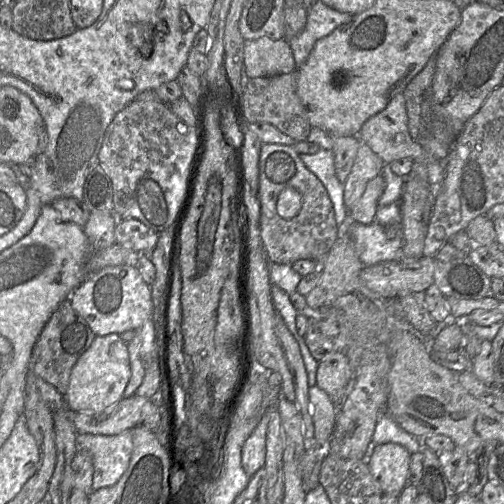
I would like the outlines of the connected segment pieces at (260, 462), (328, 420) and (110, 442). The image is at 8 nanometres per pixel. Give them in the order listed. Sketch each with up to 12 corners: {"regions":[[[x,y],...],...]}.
{"regions":[[[269,412],[242,447],[250,477],[265,465]],[[317,385],[309,387],[315,441],[326,445],[338,408]],[[131,430],[77,433],[94,466],[92,490],[116,484],[133,451]]]}

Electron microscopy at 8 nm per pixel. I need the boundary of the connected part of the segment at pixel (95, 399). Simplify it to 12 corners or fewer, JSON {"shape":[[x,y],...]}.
{"shape":[[96,336],[71,370],[73,412],[100,413],[124,398],[127,343]]}

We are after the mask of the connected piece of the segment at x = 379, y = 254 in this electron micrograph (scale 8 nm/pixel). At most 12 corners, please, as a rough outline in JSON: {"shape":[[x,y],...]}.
{"shape":[[348,214],[337,236],[348,232],[364,266],[401,257],[402,229],[389,239],[373,221]]}

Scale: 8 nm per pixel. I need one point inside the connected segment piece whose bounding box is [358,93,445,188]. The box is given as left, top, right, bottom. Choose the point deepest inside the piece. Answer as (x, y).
(386, 133)

